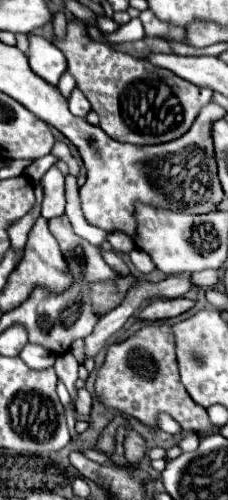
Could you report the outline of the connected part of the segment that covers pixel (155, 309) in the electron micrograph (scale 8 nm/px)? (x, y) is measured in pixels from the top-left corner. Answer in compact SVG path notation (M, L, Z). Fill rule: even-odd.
M161 298L161 300L155 300L149 306L145 306L139 312L139 320L147 320L147 322L167 320L167 318L173 318L173 316L179 316L179 314L191 310L193 306L195 306L195 302L189 298L175 298L175 300Z

